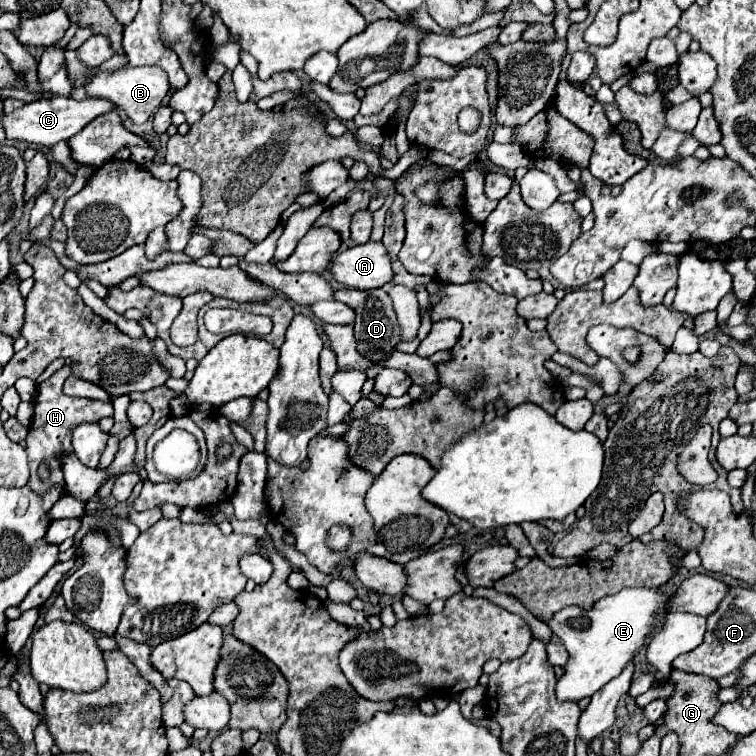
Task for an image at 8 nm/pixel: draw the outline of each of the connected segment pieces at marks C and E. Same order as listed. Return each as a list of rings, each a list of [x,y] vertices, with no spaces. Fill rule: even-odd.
[[[53,96],[51,100],[37,100],[31,104],[25,104],[23,108],[15,110],[13,114],[3,114],[3,126],[9,140],[25,140],[29,144],[41,144],[41,146],[53,146],[59,140],[69,140],[77,132],[81,132],[89,122],[95,118],[113,112],[117,106],[103,98],[87,98],[87,100],[73,100],[73,98],[59,98]]]
[[[623,588],[615,596],[605,596],[597,600],[589,610],[567,606],[557,612],[547,626],[557,634],[567,652],[569,662],[565,666],[565,676],[557,682],[559,700],[581,700],[593,696],[603,684],[619,676],[621,670],[635,658],[635,654],[647,644],[647,638],[659,628],[661,616],[669,612],[677,590],[661,588]]]

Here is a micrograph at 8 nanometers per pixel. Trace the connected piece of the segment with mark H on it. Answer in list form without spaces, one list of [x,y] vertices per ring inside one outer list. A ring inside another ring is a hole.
[[[63,366],[57,372],[53,372],[47,380],[39,382],[37,386],[37,394],[33,400],[33,422],[29,426],[29,434],[27,434],[27,456],[29,456],[29,468],[31,468],[31,478],[27,482],[27,486],[35,492],[35,494],[43,494],[55,486],[63,488],[65,480],[63,480],[63,468],[61,468],[61,456],[71,454],[73,446],[71,446],[71,434],[79,424],[93,424],[99,422],[105,416],[113,416],[113,406],[111,402],[107,402],[107,406],[97,406],[95,400],[83,400],[83,398],[71,398],[63,394],[63,382],[71,376],[71,366]],[[41,462],[49,462],[51,468],[51,478],[47,482],[39,482],[37,478],[37,468]]]

